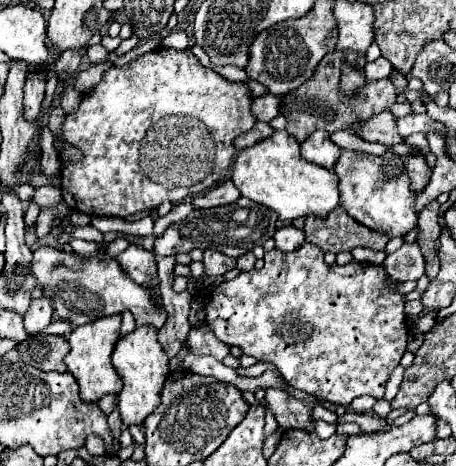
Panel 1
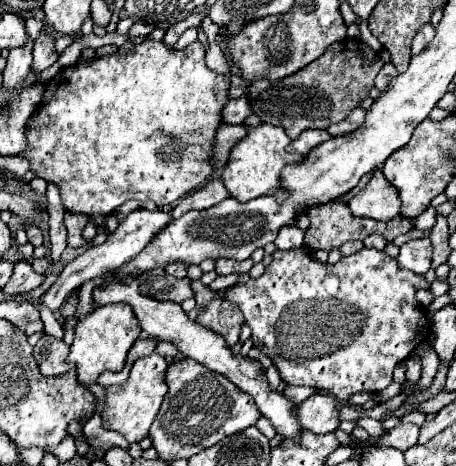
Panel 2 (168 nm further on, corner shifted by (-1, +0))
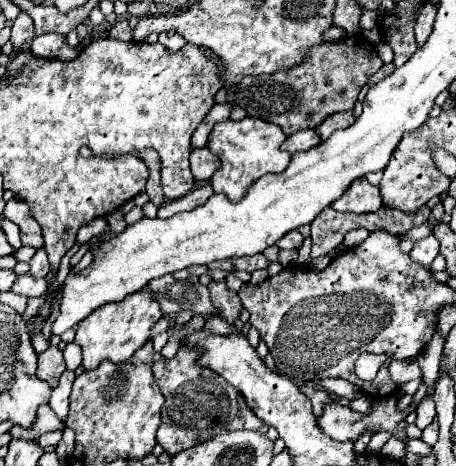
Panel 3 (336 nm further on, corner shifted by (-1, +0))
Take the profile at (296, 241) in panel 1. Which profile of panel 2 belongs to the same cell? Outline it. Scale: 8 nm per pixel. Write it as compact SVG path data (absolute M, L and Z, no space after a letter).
M284 226L274 242L280 250L292 250L292 248L300 248L304 244L304 230L300 230L298 226Z

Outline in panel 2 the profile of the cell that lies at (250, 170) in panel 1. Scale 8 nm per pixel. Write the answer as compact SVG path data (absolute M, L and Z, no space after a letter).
M272 124L250 126L246 136L232 148L228 164L224 166L224 172L222 172L222 182L228 188L230 196L236 198L238 202L248 202L264 194L274 194L278 200L284 200L286 192L280 190L280 184L278 184L280 172L284 170L286 164L302 160L298 152L286 150L288 144L290 144L290 138L280 126L272 126Z

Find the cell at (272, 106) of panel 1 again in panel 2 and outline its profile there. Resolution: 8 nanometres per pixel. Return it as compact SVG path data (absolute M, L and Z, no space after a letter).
M246 96L230 100L222 112L222 124L242 124L244 118L250 114L252 110L250 110L250 102L246 100Z

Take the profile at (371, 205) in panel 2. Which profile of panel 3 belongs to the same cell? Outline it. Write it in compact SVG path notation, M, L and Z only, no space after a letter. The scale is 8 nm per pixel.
M360 178L352 184L352 188L348 188L344 196L340 196L340 200L332 204L332 208L336 208L338 212L354 212L354 214L378 212L382 208L380 188L372 186L366 178Z

